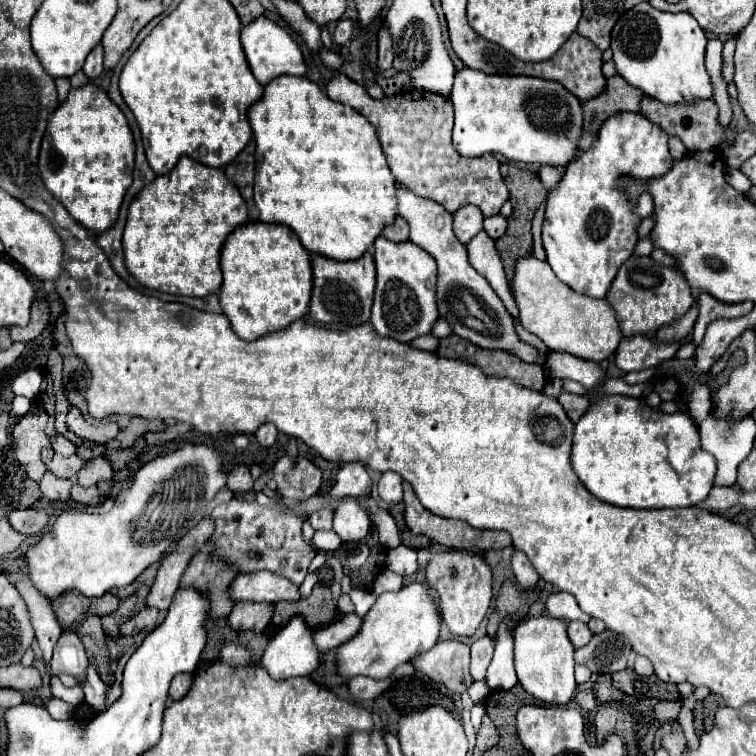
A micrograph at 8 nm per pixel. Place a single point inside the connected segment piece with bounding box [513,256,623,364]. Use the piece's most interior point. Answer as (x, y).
(586, 327)

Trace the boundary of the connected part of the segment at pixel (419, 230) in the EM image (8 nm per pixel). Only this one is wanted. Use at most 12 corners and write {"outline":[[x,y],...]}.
{"outline":[[397,188],[411,242],[439,266],[455,334],[535,362],[501,298],[469,264],[451,214]]}

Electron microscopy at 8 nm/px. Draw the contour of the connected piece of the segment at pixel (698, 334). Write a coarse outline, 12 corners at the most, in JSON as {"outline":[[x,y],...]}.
{"outline":[[699,294],[699,316],[693,342],[701,344],[705,328],[717,318],[739,318],[753,302],[721,304]]}

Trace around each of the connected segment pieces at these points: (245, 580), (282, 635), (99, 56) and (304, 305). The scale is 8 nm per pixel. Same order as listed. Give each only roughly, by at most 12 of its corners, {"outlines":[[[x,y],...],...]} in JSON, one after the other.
{"outlines":[[[271,570],[241,574],[235,602],[299,600],[299,586]],[[295,616],[269,642],[261,664],[271,678],[309,676],[321,652]],[[101,44],[87,56],[83,72],[89,80],[103,72]],[[239,226],[219,300],[239,338],[307,316],[311,254],[291,228]]]}

